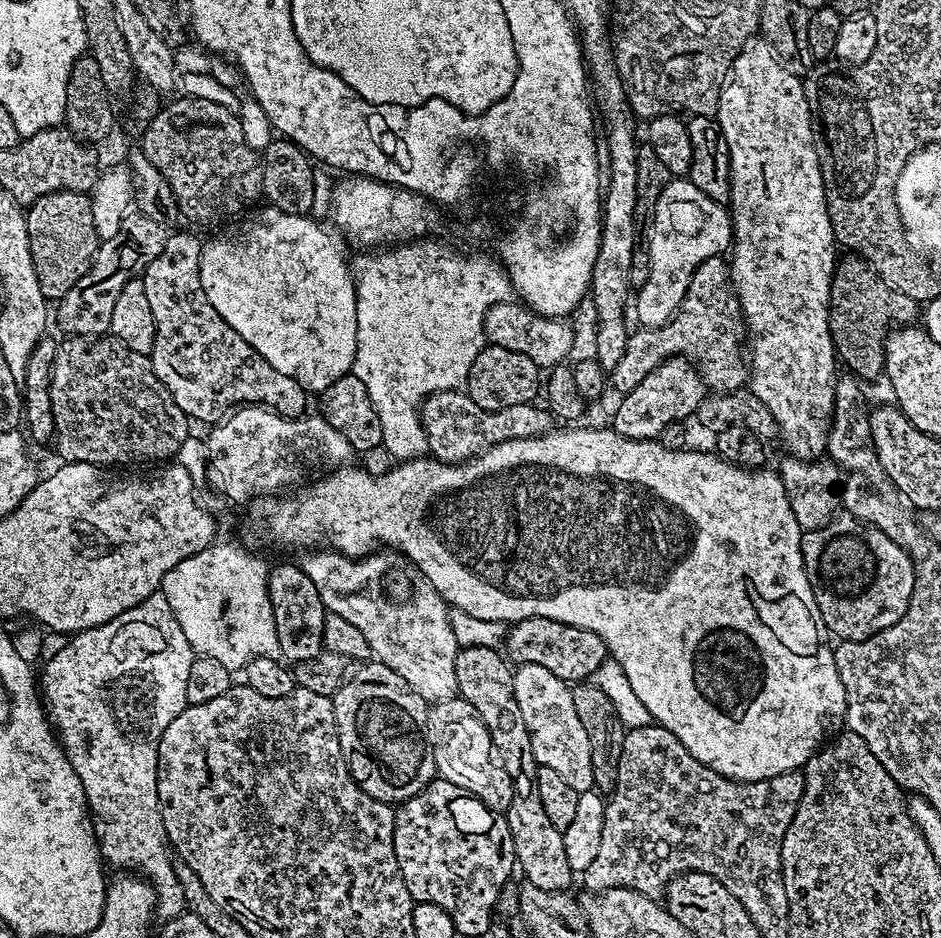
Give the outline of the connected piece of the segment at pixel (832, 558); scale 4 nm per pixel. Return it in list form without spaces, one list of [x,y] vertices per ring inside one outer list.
[[[851,518],[833,519],[822,529],[805,531],[800,537],[802,558],[808,570],[808,581],[814,590],[818,610],[833,637],[841,641],[865,640],[890,626],[906,614],[914,594],[914,568],[906,550],[894,542],[886,532]]]

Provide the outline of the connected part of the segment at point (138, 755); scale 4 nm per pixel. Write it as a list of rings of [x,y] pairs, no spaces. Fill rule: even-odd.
[[[157,590],[154,594],[150,594],[150,598],[146,598],[142,602],[138,602],[138,606],[134,606],[130,610],[126,610],[122,614],[118,614],[118,618],[110,618],[110,622],[99,624],[93,628],[87,628],[84,632],[77,632],[66,642],[58,654],[54,658],[50,658],[43,665],[44,680],[42,676],[42,696],[46,701],[47,711],[50,713],[51,719],[54,721],[57,729],[65,728],[72,736],[81,736],[84,744],[88,747],[88,756],[84,752],[76,752],[80,748],[80,744],[76,740],[72,740],[66,744],[68,751],[68,760],[74,766],[74,770],[78,774],[78,778],[84,787],[84,794],[88,798],[88,811],[94,821],[96,829],[96,838],[100,842],[101,857],[109,865],[113,864],[116,868],[137,868],[139,875],[152,885],[153,891],[156,892],[156,910],[155,915],[161,921],[173,920],[176,916],[181,916],[186,910],[184,903],[184,895],[182,894],[182,886],[178,882],[178,874],[173,857],[170,855],[169,845],[166,843],[163,827],[160,823],[160,803],[158,802],[158,790],[156,789],[156,771],[158,770],[158,746],[162,734],[166,730],[166,726],[170,726],[170,722],[174,722],[174,718],[178,718],[178,714],[182,714],[182,710],[188,707],[188,699],[186,698],[186,682],[190,675],[190,666],[194,659],[194,653],[190,642],[186,642],[186,634],[182,634],[182,626],[178,626],[178,618],[176,612],[170,610],[170,602],[166,602],[164,593]]]

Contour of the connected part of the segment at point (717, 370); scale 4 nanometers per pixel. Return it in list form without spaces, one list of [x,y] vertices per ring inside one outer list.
[[[711,256],[706,258],[706,262],[702,262],[688,276],[688,289],[684,294],[684,300],[680,303],[680,310],[672,317],[668,323],[663,324],[660,328],[650,328],[647,330],[636,330],[629,335],[628,341],[624,346],[624,352],[618,358],[618,362],[610,369],[610,384],[617,388],[617,393],[623,394],[634,390],[634,386],[638,386],[638,382],[642,382],[642,378],[646,378],[646,374],[650,374],[650,370],[654,370],[654,366],[658,366],[669,356],[678,356],[683,354],[693,364],[697,365],[701,373],[713,372],[712,377],[707,377],[706,384],[713,393],[739,393],[743,384],[746,384],[746,368],[740,365],[740,360],[736,357],[736,336],[732,332],[724,332],[724,320],[720,316],[716,316],[720,312],[720,295],[726,292],[728,284],[728,265],[720,256]]]

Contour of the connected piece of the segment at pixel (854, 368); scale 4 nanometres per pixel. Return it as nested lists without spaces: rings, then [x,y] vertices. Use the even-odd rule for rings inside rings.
[[[848,254],[837,263],[832,273],[832,289],[828,303],[828,325],[832,344],[841,365],[861,381],[872,380],[884,371],[884,337],[886,330],[917,323],[922,308],[917,300],[892,288],[855,254]]]

